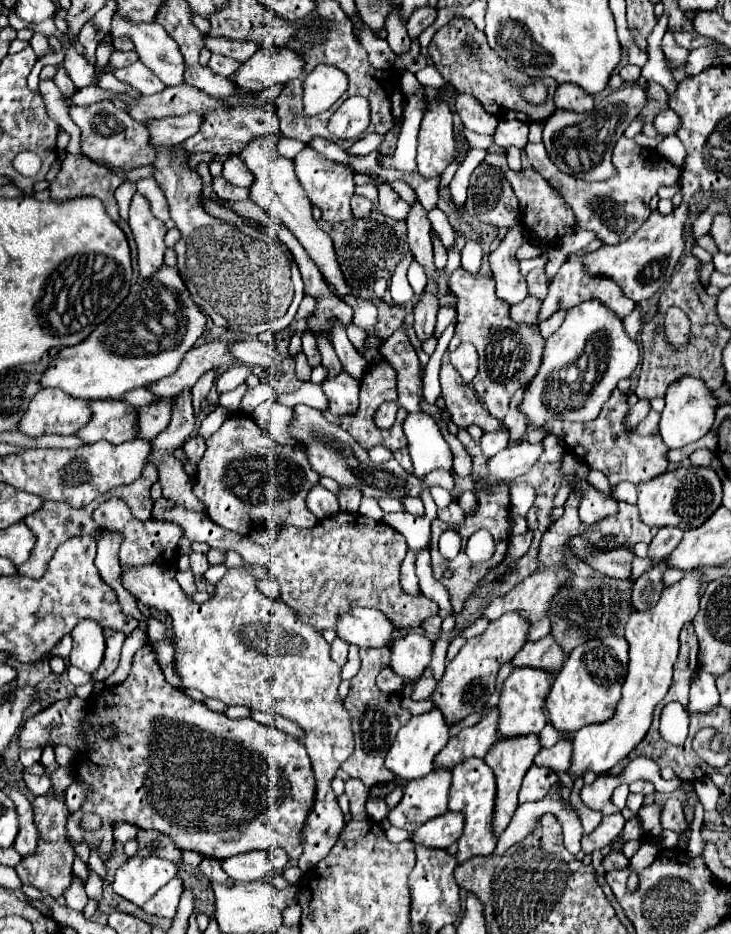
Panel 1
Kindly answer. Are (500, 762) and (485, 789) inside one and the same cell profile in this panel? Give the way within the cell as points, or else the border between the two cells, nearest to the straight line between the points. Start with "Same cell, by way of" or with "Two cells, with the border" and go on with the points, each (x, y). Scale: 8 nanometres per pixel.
Two cells, with the border (484, 759), (485, 764), (488, 764), (489, 768), (493, 769), (493, 774), (495, 774), (496, 804), (494, 807), (492, 831), (496, 839), (498, 839)

